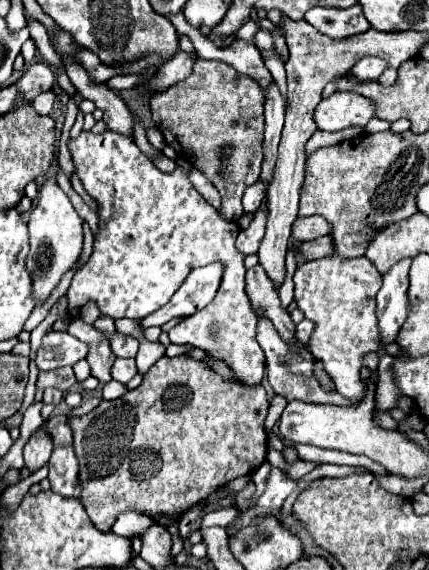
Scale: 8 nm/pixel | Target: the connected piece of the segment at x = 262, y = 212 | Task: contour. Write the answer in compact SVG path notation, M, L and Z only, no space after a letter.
M259 208L255 212L255 218L249 224L249 228L245 228L245 230L239 232L239 238L237 238L235 246L239 248L239 252L243 256L257 254L259 244L261 244L261 240L265 236L265 220L267 220L267 208Z

